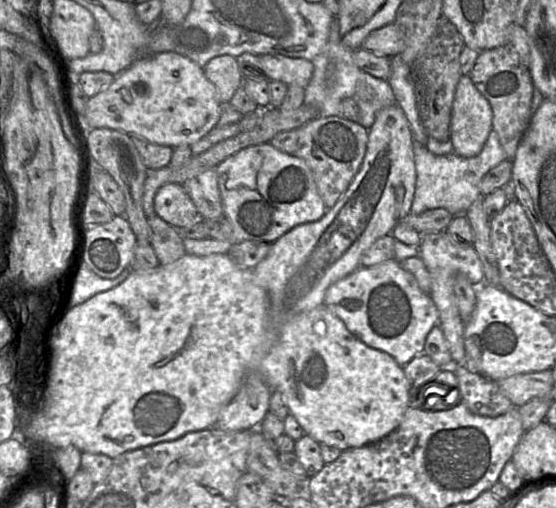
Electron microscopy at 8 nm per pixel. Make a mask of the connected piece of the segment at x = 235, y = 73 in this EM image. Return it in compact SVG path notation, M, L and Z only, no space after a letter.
M232 55L212 58L204 68L205 75L215 86L222 104L229 104L245 77L239 70L237 59Z

